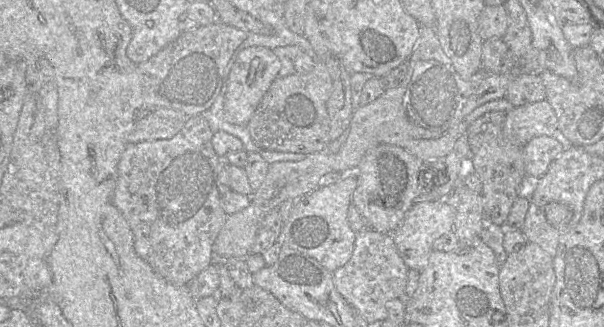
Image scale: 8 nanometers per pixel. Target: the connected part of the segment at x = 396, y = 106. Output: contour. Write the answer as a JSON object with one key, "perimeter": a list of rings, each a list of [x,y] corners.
{"perimeter":[[[420,24],[420,34],[417,44],[407,60],[408,72],[402,83],[385,91],[372,102],[357,106],[352,114],[347,130],[346,140],[337,153],[327,151],[307,155],[300,161],[281,161],[270,164],[267,176],[261,186],[253,193],[251,204],[245,209],[230,214],[213,245],[214,263],[227,263],[232,257],[246,259],[255,241],[258,229],[264,216],[272,209],[279,207],[289,200],[298,200],[309,194],[317,187],[322,176],[330,172],[348,174],[354,172],[364,155],[373,147],[380,144],[399,146],[423,162],[434,159],[444,159],[452,150],[457,139],[465,130],[463,108],[467,99],[485,80],[487,73],[481,68],[469,79],[459,75],[451,60],[444,53],[433,26]]]}

